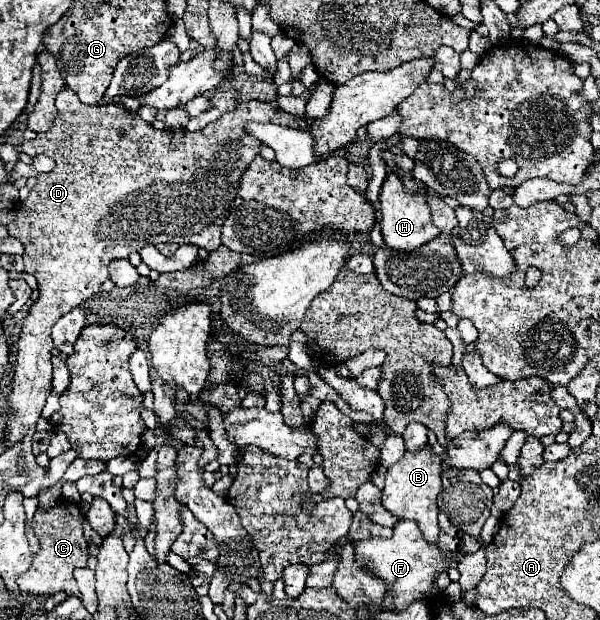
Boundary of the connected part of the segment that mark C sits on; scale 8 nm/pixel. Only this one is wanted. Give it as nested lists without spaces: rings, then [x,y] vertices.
[[[59,499],[57,507],[51,511],[41,511],[41,509],[35,511],[33,529],[35,529],[35,537],[39,537],[41,549],[39,549],[39,553],[35,553],[31,569],[17,579],[23,593],[51,597],[51,595],[63,591],[67,597],[79,595],[73,571],[77,567],[87,567],[87,549],[89,549],[89,545],[83,537],[81,521],[83,521],[81,509],[77,507],[77,503],[67,501],[67,499],[63,499],[63,501]]]

